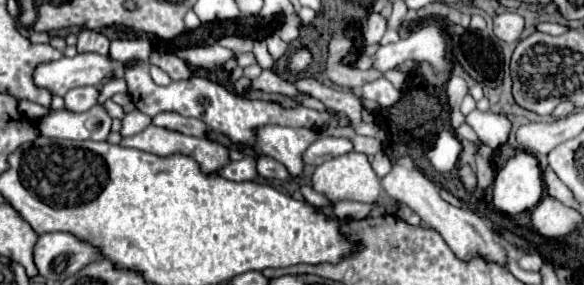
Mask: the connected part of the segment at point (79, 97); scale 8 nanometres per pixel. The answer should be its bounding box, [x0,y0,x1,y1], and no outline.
[64,87,98,113]

